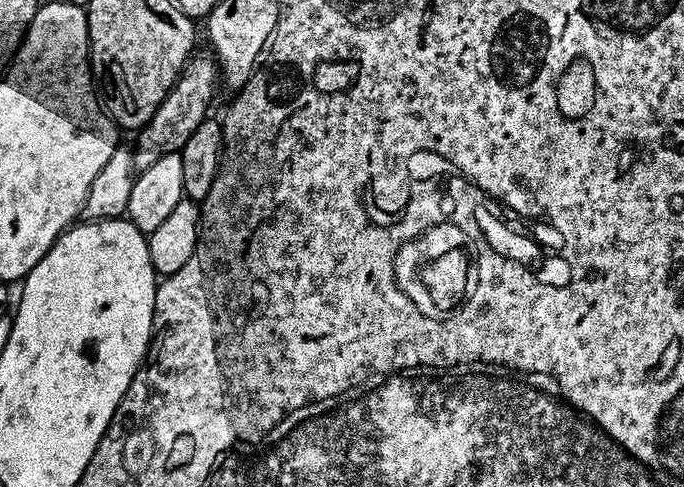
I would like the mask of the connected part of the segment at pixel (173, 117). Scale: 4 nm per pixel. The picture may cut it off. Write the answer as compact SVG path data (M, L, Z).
M194 54L189 58L188 65L181 70L176 85L170 94L166 94L154 118L150 118L150 122L139 129L137 136L140 137L134 143L132 153L137 169L154 166L154 162L166 154L180 153L182 146L186 146L186 141L190 139L190 134L194 134L194 130L198 130L198 126L209 115L208 103L215 98L216 80L218 84L220 79L220 69L211 55Z

